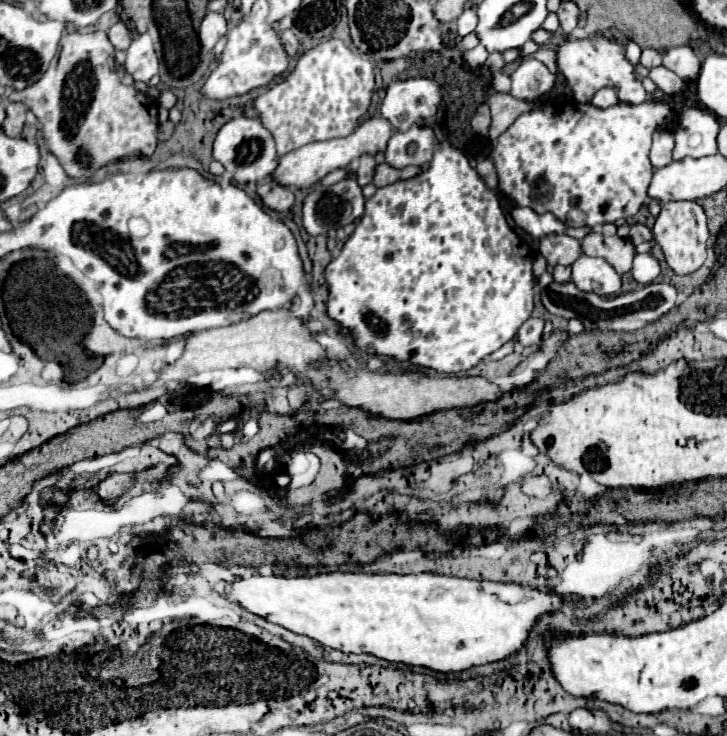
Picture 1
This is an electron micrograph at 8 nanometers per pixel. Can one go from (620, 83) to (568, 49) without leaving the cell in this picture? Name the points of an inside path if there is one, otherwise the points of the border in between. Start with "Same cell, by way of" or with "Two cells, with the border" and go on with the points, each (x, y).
Same cell, by way of (616, 76)

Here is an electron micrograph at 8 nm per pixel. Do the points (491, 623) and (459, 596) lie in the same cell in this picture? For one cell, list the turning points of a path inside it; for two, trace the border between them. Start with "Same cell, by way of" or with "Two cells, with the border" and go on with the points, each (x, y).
Same cell, by way of (488, 612)

